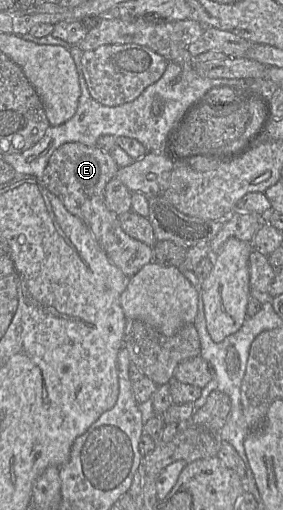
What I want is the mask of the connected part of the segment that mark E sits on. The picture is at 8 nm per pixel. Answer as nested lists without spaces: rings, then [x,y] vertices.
[[[66,143],[50,156],[41,182],[55,195],[72,215],[78,217],[91,231],[109,260],[125,276],[132,277],[144,265],[153,262],[153,248],[127,235],[121,228],[119,216],[105,204],[107,183],[116,177],[119,166],[110,154],[81,143]]]

